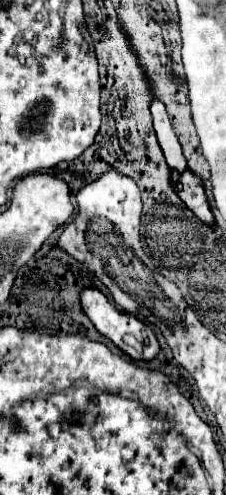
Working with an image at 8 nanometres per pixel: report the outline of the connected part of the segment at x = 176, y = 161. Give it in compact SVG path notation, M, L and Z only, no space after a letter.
M157 98L151 100L151 116L153 116L153 128L157 132L157 140L159 140L159 146L165 154L165 160L169 164L169 168L177 170L177 172L185 172L187 170L187 162L183 158L183 152L181 152L181 146L179 146L179 140L175 136L175 130L173 130L173 124L167 116L167 110L165 110L165 104Z

